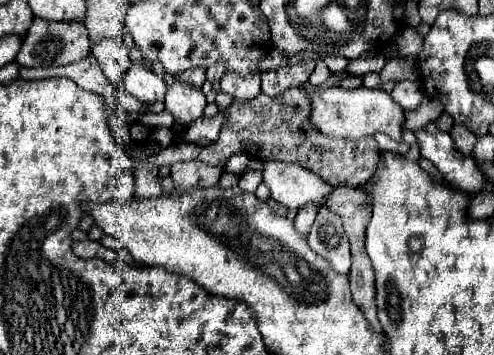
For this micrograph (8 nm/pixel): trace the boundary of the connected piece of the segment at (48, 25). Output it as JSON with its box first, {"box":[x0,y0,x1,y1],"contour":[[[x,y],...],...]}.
{"box":[16,18,90,66],"contour":[[[34,18],[28,34],[22,40],[22,48],[16,56],[16,62],[20,66],[64,66],[78,62],[84,58],[90,50],[90,38],[88,30],[82,22],[54,22],[44,18]]]}

